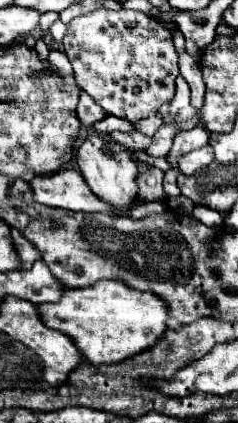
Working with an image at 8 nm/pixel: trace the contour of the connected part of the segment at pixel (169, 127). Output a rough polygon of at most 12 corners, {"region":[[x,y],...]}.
{"region":[[173,123],[161,125],[145,153],[167,157],[177,129]]}

